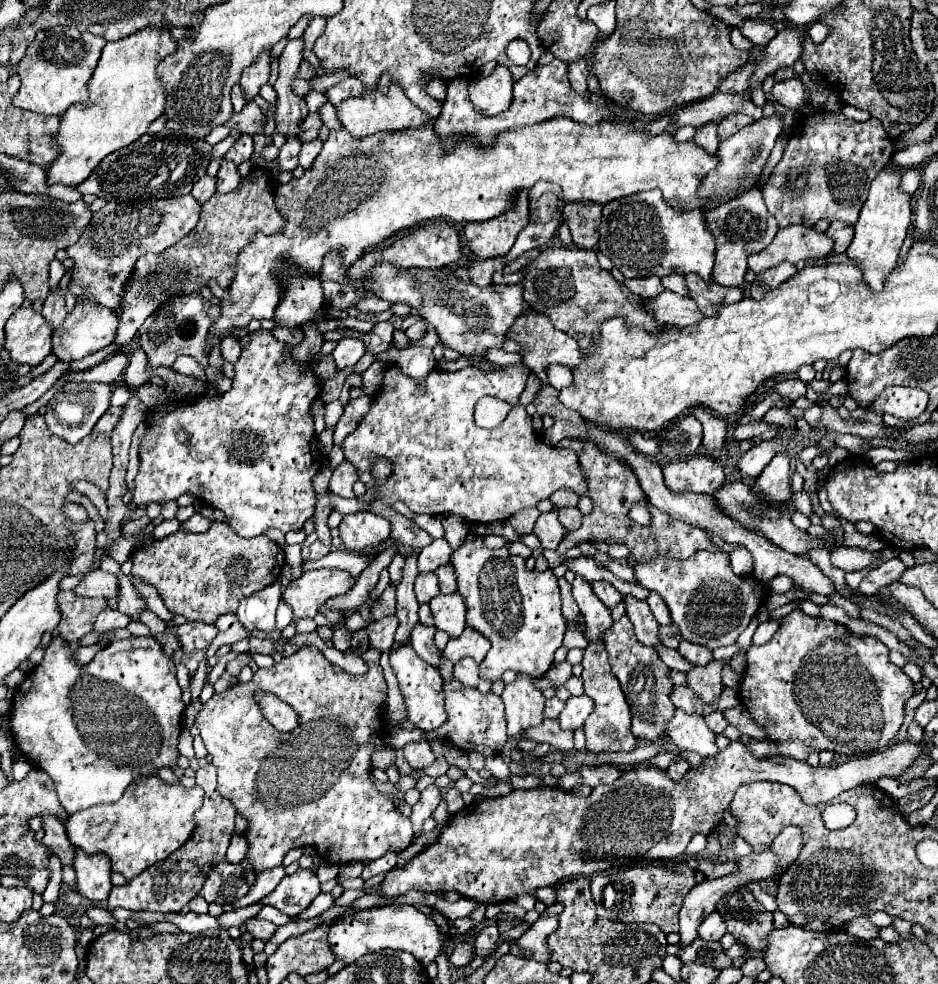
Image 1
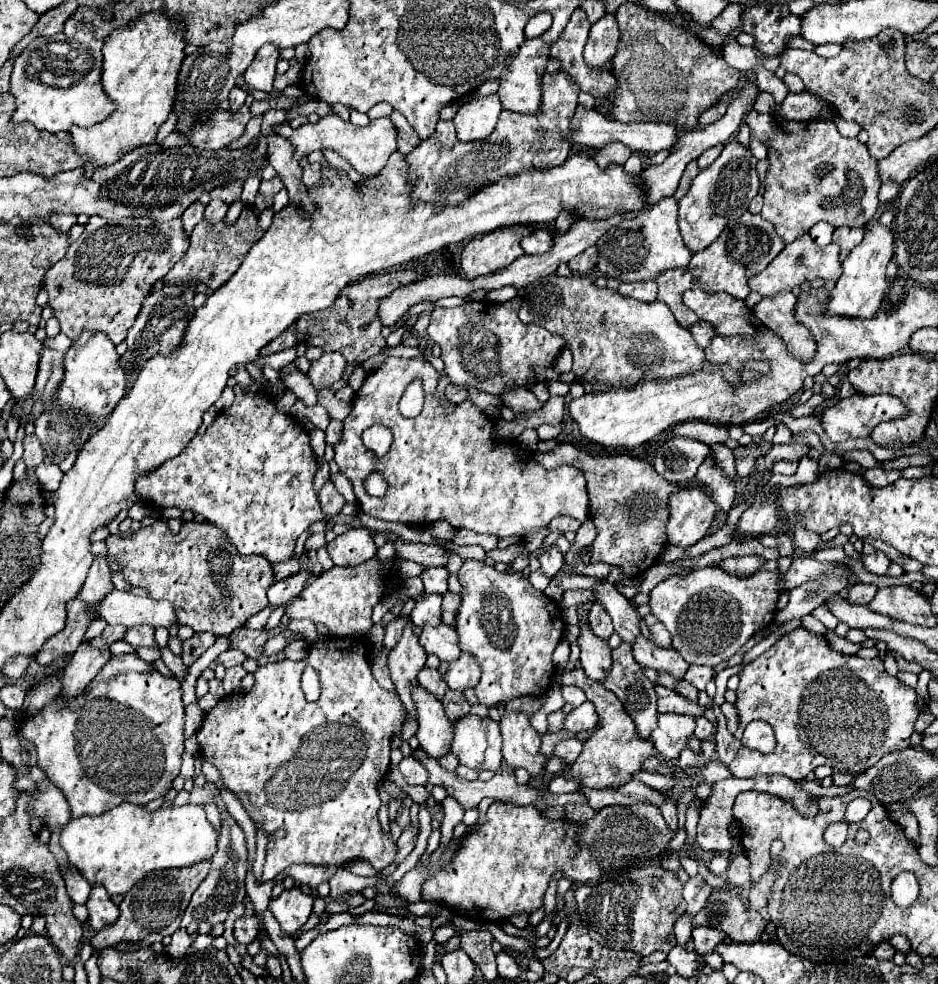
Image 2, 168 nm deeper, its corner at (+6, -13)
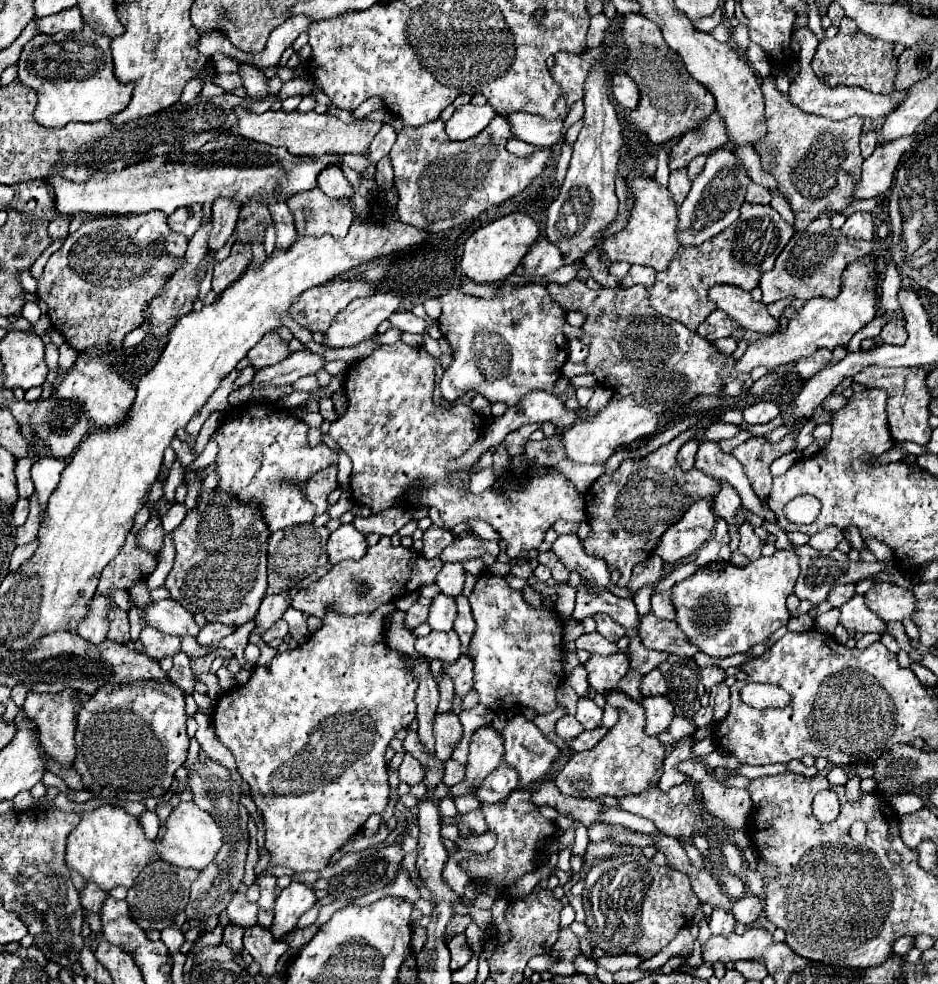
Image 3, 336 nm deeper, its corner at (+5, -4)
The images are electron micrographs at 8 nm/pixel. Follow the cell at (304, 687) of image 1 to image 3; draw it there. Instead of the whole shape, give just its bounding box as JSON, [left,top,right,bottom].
[215,602,419,872]

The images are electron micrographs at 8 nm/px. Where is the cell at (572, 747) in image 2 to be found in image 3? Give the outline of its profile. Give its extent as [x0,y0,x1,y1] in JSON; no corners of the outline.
[571,728,609,752]

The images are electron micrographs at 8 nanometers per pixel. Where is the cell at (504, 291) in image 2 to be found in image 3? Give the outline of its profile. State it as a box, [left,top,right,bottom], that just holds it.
[523,238,563,276]

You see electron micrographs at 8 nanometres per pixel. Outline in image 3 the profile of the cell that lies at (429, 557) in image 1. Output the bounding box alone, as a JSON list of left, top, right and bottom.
[437,562,465,598]

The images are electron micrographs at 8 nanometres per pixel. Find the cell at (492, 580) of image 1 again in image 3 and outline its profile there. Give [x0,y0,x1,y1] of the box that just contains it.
[469,574,563,714]

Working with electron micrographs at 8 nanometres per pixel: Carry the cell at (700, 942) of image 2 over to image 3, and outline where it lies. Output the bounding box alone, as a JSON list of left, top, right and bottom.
[709,908,735,934]

